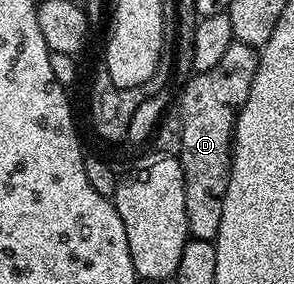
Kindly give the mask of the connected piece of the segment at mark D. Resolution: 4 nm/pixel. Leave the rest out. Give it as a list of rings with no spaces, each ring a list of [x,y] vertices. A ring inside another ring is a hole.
[[[233,41],[216,67],[192,73],[179,102],[183,119],[182,150],[177,156],[185,176],[185,212],[190,237],[214,242],[221,228],[221,208],[229,188],[235,119],[251,91],[259,67],[256,47]]]

